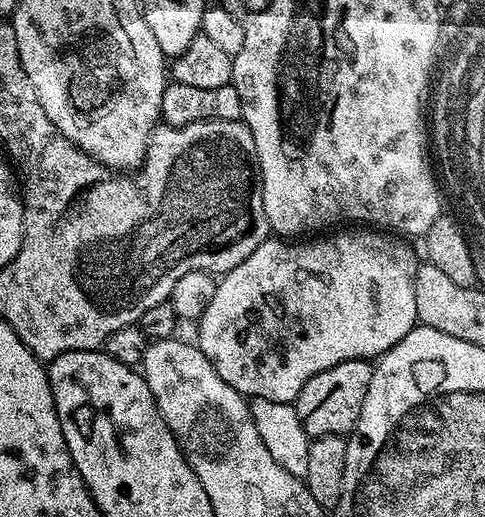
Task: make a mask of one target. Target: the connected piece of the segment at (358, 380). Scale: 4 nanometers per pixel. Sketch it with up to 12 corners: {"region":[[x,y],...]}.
{"region":[[342,361],[294,400],[312,439],[347,436],[362,413],[373,364]]}

